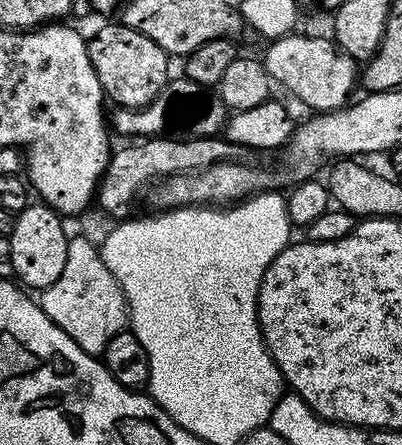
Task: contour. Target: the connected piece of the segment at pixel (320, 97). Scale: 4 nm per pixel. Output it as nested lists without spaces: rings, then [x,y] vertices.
[[[291,33],[271,40],[262,54],[264,68],[273,84],[280,86],[281,83],[294,98],[313,107],[313,112],[339,111],[353,98],[352,90],[356,83],[358,87],[357,60],[351,59],[331,38],[319,39],[316,35],[298,34]]]

